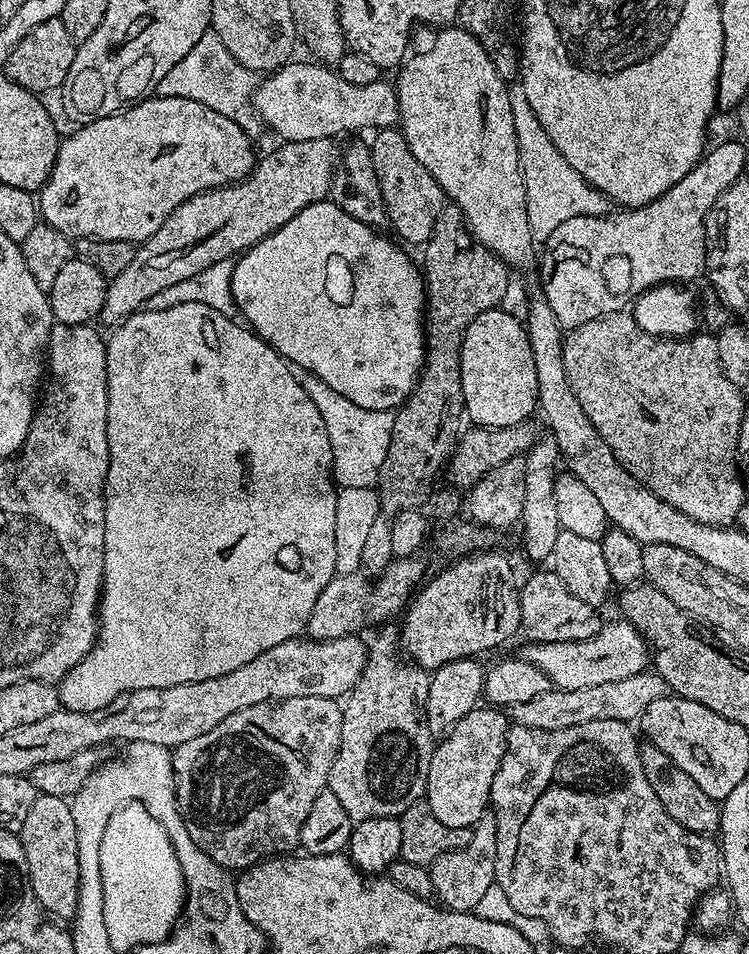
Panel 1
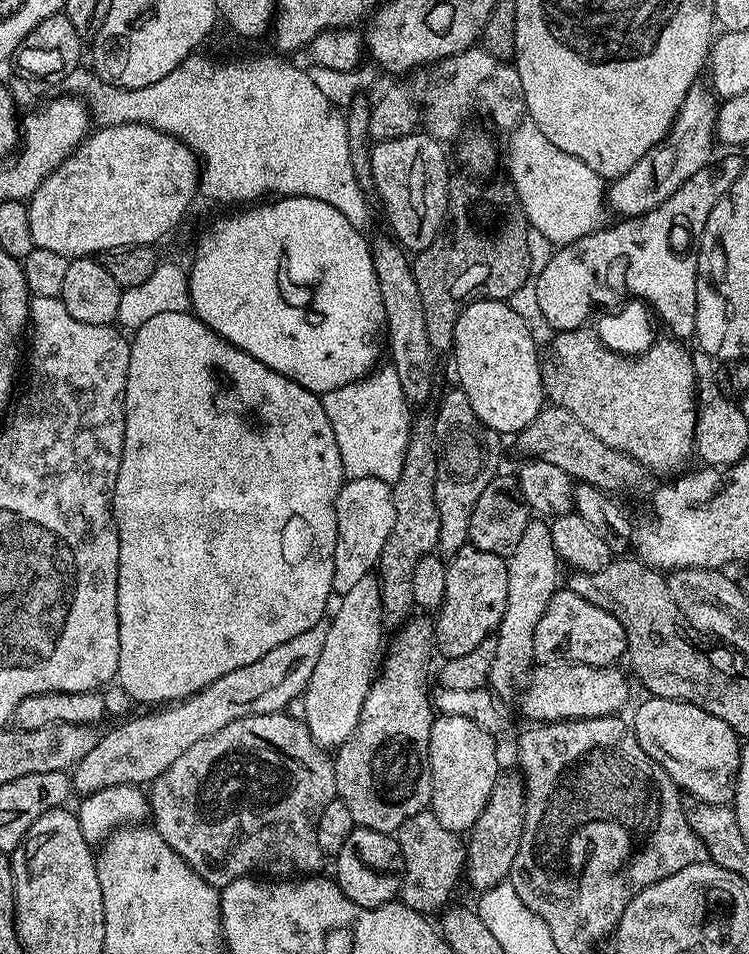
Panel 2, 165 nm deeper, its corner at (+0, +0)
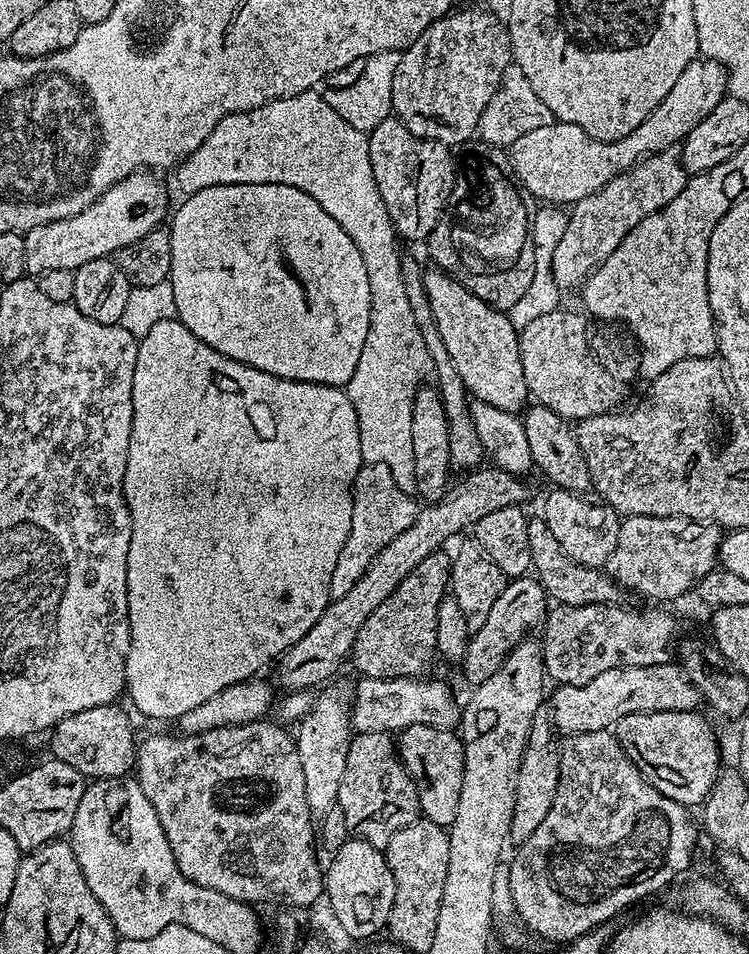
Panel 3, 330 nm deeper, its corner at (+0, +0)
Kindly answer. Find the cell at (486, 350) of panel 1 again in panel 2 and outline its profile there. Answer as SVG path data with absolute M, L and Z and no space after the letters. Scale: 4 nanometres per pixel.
M479 300L462 310L454 326L451 355L456 355L458 387L470 398L474 414L501 434L519 434L545 407L540 373L541 353L536 353L533 329L502 300Z

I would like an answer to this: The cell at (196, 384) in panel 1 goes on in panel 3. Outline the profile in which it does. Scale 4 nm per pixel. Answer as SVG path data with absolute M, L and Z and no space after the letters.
M178 319L156 322L151 326L150 332L138 340L140 349L138 358L134 362L134 403L132 405L132 418L134 427L130 430L130 450L126 458L126 491L124 497L130 510L130 554L126 562L126 586L128 587L128 617L130 618L130 650L126 658L126 685L127 699L132 699L132 704L144 716L149 716L152 720L172 720L179 721L182 714L187 714L189 710L194 710L194 706L202 706L214 694L221 692L223 688L229 688L235 684L240 684L243 680L253 679L264 667L271 665L277 658L283 656L284 652L310 626L322 618L326 606L330 603L330 582L334 574L334 566L338 566L338 554L342 554L342 546L350 534L350 518L352 517L352 484L356 480L356 475L362 463L362 450L360 449L360 439L358 438L358 414L354 414L354 408L350 402L347 391L344 388L335 388L329 384L311 384L310 382L298 382L297 380L287 380L278 378L274 374L266 374L262 370L254 370L234 358L226 358L218 354L206 342L202 342L194 334L184 330L184 325Z

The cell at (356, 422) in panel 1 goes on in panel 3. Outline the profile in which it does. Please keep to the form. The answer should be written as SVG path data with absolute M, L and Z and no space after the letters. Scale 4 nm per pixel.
M319 91L303 92L290 98L271 100L249 112L235 112L222 118L218 126L210 130L206 140L176 165L174 175L180 183L181 193L184 194L206 190L206 186L231 184L294 186L310 194L310 198L314 198L314 202L318 202L318 206L322 206L322 210L326 210L326 214L330 214L334 222L338 222L342 230L346 230L346 234L354 238L354 246L358 246L362 263L366 265L366 278L370 278L370 330L366 330L366 343L362 345L362 355L358 358L358 367L354 369L354 378L350 378L346 385L354 414L358 414L362 461L365 464L390 466L394 482L398 482L398 490L415 493L416 475L414 446L410 446L410 414L416 389L422 384L420 372L427 373L431 369L432 359L426 350L426 342L422 342L422 330L418 330L418 322L414 322L410 301L406 299L406 284L402 282L400 266L402 252L401 249L396 249L396 227L392 225L386 202L382 202L382 194L378 194L378 186L374 182L368 133L350 126L333 107L327 105Z

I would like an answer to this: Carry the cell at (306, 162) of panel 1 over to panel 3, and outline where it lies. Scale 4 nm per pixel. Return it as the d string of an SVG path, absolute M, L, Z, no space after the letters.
M472 8L469 12L453 11L438 18L409 48L401 51L401 62L394 73L391 111L418 138L442 142L449 146L463 146L477 135L482 110L494 98L504 72L513 63L512 43L508 25L492 12Z

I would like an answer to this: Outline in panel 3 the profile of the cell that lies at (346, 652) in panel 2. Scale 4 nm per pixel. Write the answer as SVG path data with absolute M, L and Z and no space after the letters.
M317 705L299 721L297 728L299 730L296 730L295 742L305 777L307 806L313 817L319 818L336 804L352 737L351 719L347 711L342 711L338 706Z

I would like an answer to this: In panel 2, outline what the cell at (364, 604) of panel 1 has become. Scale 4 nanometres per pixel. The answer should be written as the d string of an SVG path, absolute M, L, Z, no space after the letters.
M327 623L316 624L303 634L290 638L290 642L274 646L274 650L270 650L270 654L262 654L258 662L250 662L250 666L242 666L242 670L230 670L230 674L201 688L183 702L149 711L152 712L149 716L136 716L110 729L105 736L103 733L97 739L94 750L90 750L90 754L86 754L86 758L79 760L71 769L73 793L86 797L106 786L151 785L158 774L162 774L162 770L166 770L166 766L171 766L177 758L182 758L194 742L202 742L202 738L218 734L222 726L230 726L230 722L254 714L285 711L289 707L287 704L295 700L297 703L306 692L318 658L322 655L327 630Z

